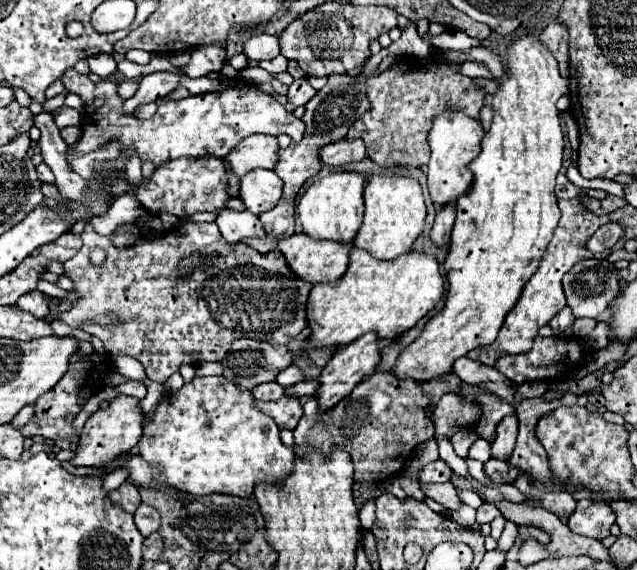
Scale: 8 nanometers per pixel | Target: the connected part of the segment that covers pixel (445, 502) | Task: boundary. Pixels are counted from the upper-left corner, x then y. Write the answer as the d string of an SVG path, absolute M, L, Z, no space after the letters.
M421 483L421 491L441 503L445 509L457 509L461 503L451 483Z

